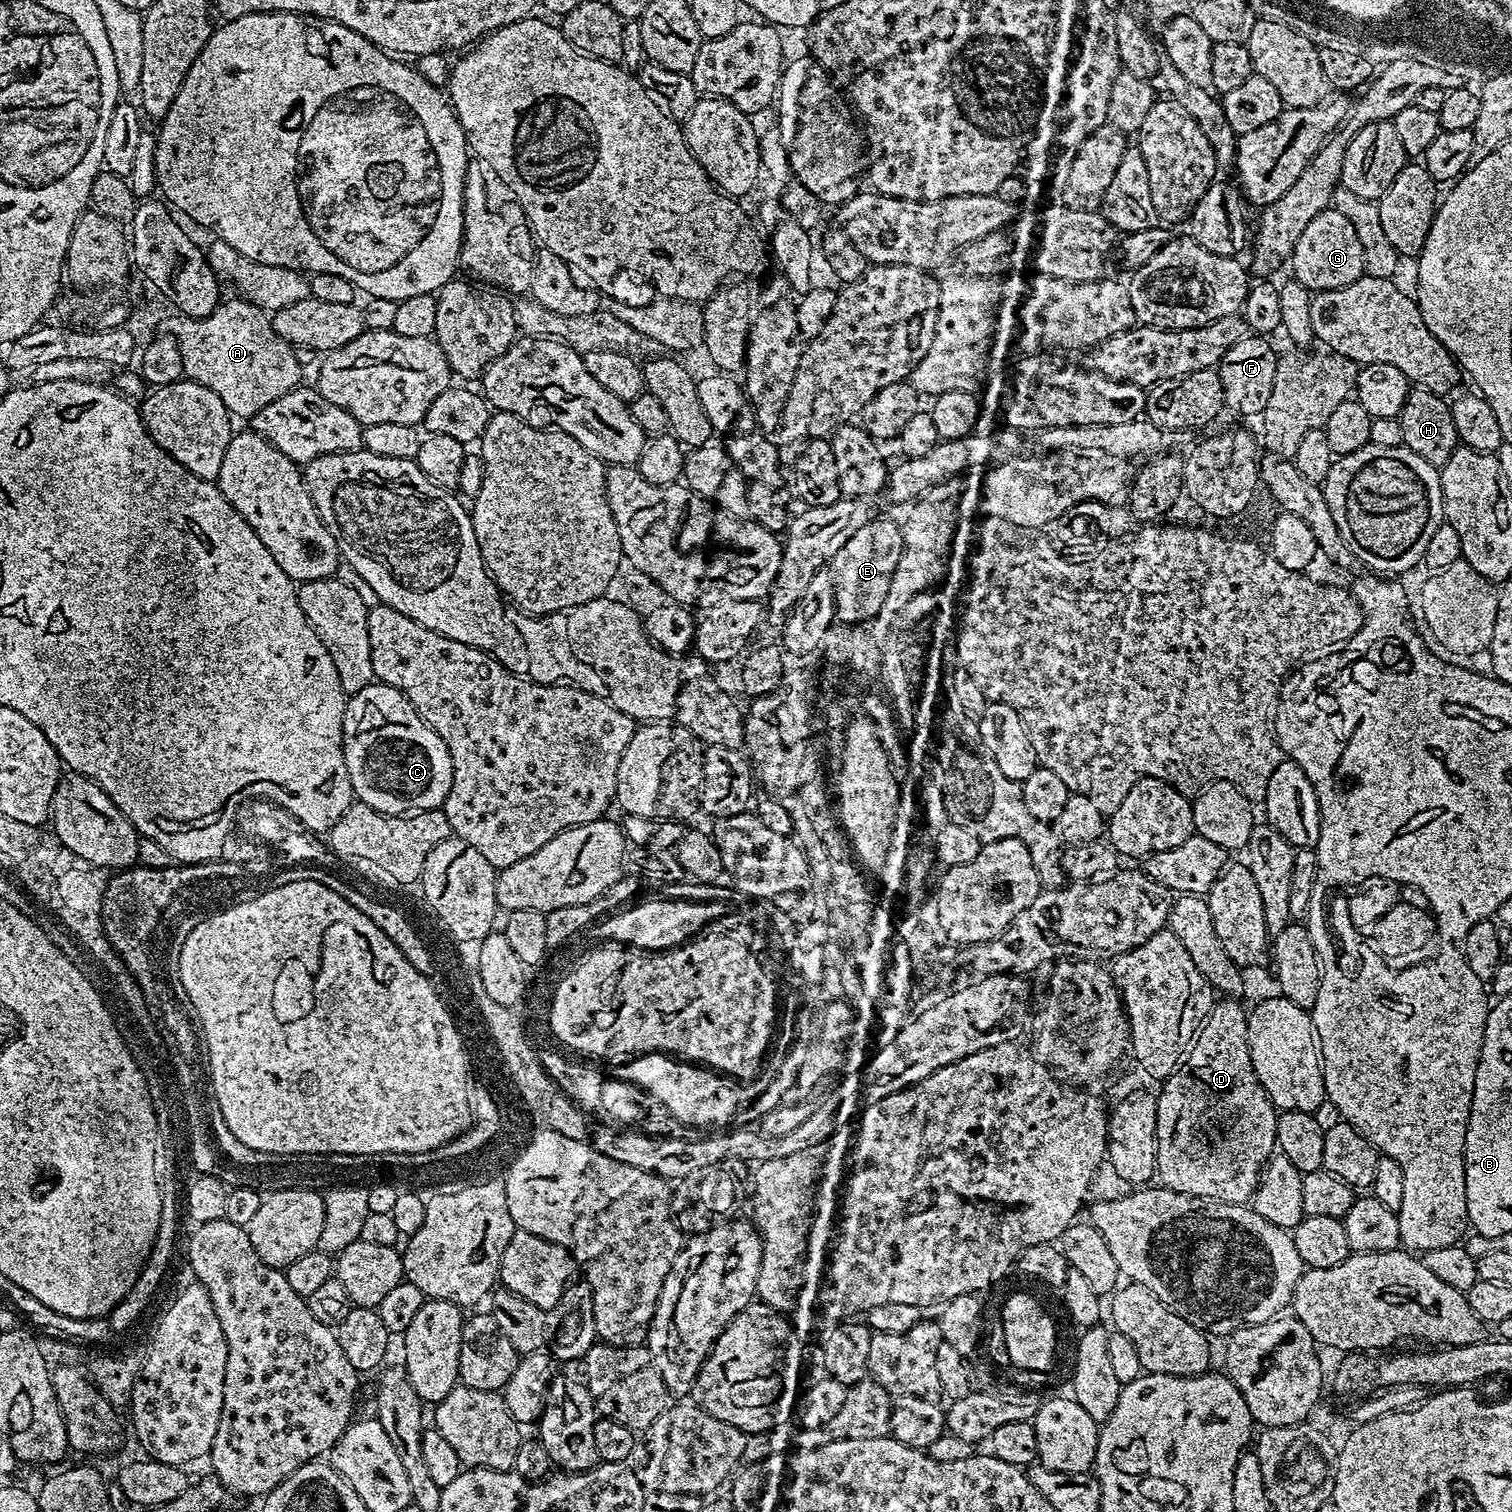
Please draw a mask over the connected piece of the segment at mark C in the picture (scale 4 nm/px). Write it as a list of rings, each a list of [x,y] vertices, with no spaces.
[[[374,682],[347,701],[344,761],[353,797],[383,816],[417,816],[443,809],[452,785],[448,747],[396,688]]]

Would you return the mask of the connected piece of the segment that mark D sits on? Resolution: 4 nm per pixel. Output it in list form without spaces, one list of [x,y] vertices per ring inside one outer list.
[[[1224,998],[1213,1003],[1212,1012],[1204,1027],[1200,1030],[1195,1044],[1192,1045],[1192,1052],[1184,1065],[1167,1080],[1163,1081],[1161,1092],[1156,1096],[1157,1102],[1157,1166],[1158,1180],[1163,1187],[1181,1192],[1187,1196],[1200,1196],[1203,1200],[1221,1200],[1227,1204],[1248,1204],[1252,1195],[1255,1194],[1260,1184],[1260,1176],[1264,1173],[1274,1153],[1277,1151],[1276,1142],[1276,1117],[1278,1109],[1272,1105],[1271,1098],[1266,1094],[1264,1087],[1258,1082],[1258,1074],[1254,1074],[1254,1062],[1250,1058],[1248,1049],[1248,1012],[1240,1005],[1241,1001],[1236,998]]]

